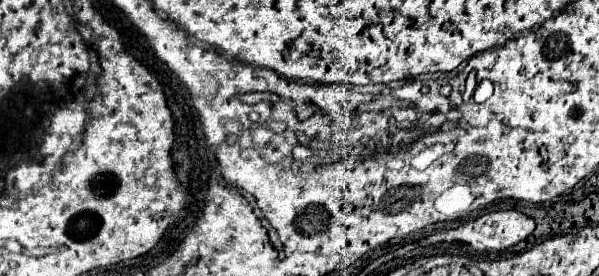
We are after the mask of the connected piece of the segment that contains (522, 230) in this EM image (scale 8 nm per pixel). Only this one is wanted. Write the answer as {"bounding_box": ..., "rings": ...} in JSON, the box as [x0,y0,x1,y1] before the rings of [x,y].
{"bounding_box":[437,210,533,250],"rings":[[[499,210],[483,214],[481,218],[455,230],[447,230],[437,238],[439,243],[464,243],[473,246],[475,250],[505,250],[525,240],[533,230],[533,218],[515,210]]]}

